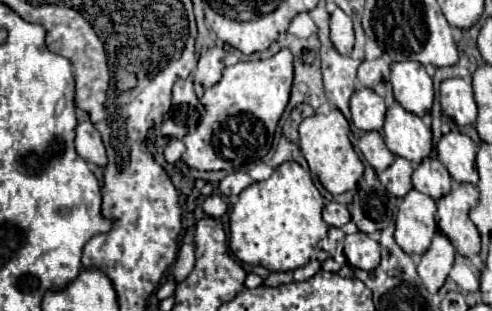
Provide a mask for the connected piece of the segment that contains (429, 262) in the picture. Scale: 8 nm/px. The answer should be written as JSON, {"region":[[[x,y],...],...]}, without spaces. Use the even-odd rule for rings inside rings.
{"region":[[[435,233],[431,247],[421,255],[417,263],[417,273],[431,293],[437,293],[443,287],[453,267],[453,261],[455,261],[453,245],[443,233]]]}

